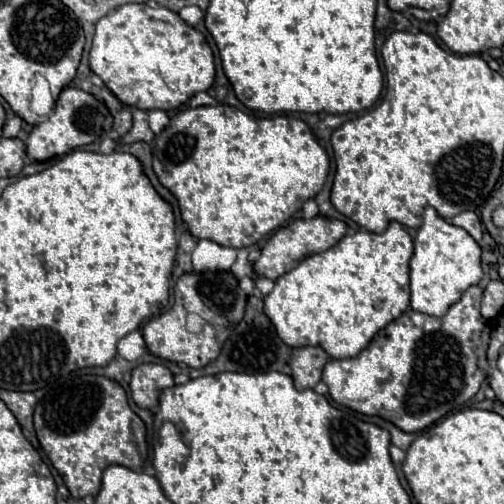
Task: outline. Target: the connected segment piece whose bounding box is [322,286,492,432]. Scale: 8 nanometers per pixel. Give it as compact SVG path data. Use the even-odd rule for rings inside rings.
M470 286L442 318L426 316L408 308L400 318L396 318L384 330L380 330L372 338L368 348L364 348L358 356L330 360L324 366L322 382L328 386L332 400L366 416L378 414L380 418L392 422L404 432L420 432L436 420L440 420L442 416L450 414L454 408L468 402L484 382L484 372L488 368L486 348L492 334L490 320L480 316L480 298L482 288Z

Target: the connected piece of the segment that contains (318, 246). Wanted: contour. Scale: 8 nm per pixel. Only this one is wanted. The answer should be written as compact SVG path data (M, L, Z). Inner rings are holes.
M316 216L316 218L310 218L310 220L292 220L290 224L278 228L270 236L270 240L266 242L266 246L260 252L260 258L254 262L254 272L260 278L276 280L282 274L286 274L288 270L292 270L302 258L306 258L310 254L324 252L330 246L334 246L344 234L346 234L346 224L342 220L324 218L324 216Z

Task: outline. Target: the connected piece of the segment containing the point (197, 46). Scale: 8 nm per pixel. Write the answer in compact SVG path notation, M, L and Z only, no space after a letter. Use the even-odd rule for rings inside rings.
M124 4L96 24L90 68L126 106L172 110L214 82L214 56L206 38L164 6Z

